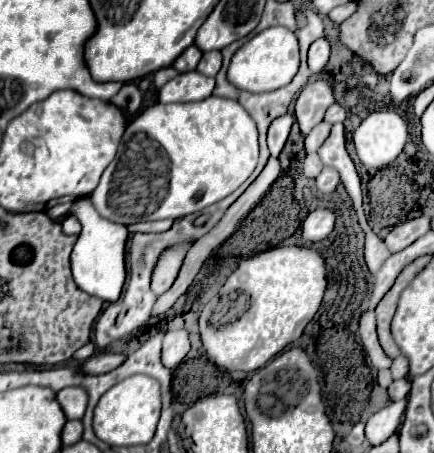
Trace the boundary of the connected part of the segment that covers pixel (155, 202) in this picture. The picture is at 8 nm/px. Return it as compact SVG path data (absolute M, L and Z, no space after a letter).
M209 96L201 102L155 104L143 110L125 130L115 160L105 168L97 188L91 192L97 212L117 224L133 224L145 220L177 220L193 212L201 212L213 202L235 192L255 170L259 156L257 128L251 116L237 100Z

